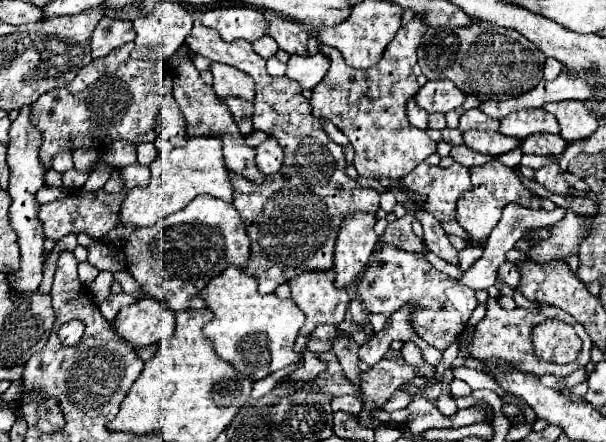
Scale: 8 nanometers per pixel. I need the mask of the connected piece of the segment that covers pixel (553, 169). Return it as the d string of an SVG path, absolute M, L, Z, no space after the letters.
M547 164L543 168L537 170L537 182L547 188L549 192L557 192L563 198L573 198L571 194L571 186L563 180L563 176L559 174L559 166L557 164Z

